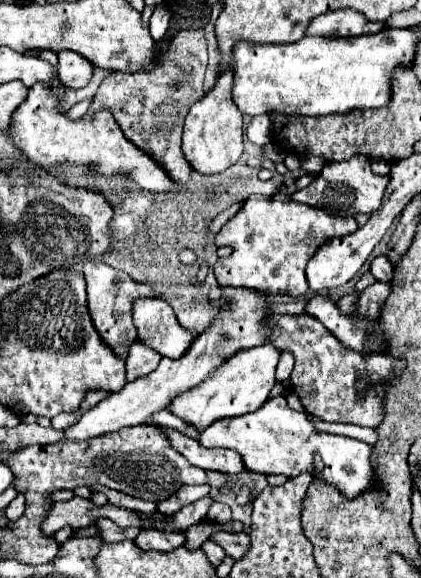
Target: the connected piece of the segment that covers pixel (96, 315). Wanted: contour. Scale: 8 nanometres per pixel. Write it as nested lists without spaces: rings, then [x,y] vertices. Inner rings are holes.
[[[87,261],[83,267],[85,279],[87,279],[87,303],[89,303],[93,323],[97,327],[99,335],[103,335],[103,341],[107,345],[115,347],[115,351],[119,351],[119,355],[127,357],[127,347],[137,341],[135,325],[131,321],[131,303],[139,297],[155,297],[155,293],[151,291],[151,287],[147,287],[143,283],[135,283],[127,273],[119,270],[118,272],[117,269],[109,267],[107,263],[101,263],[101,261],[99,263]]]

